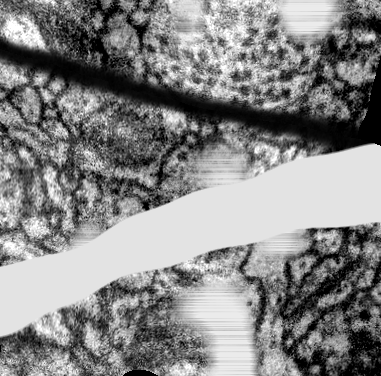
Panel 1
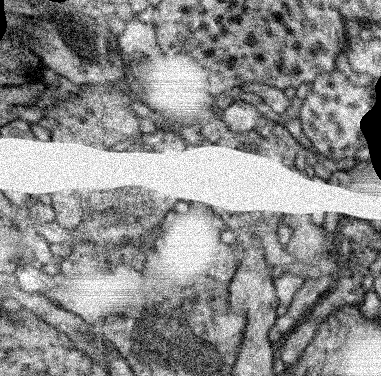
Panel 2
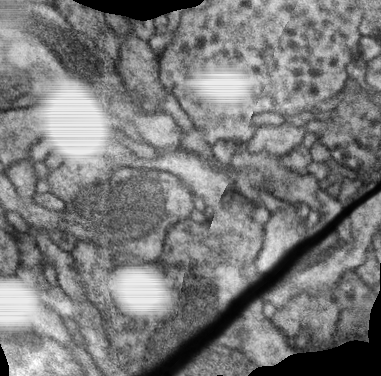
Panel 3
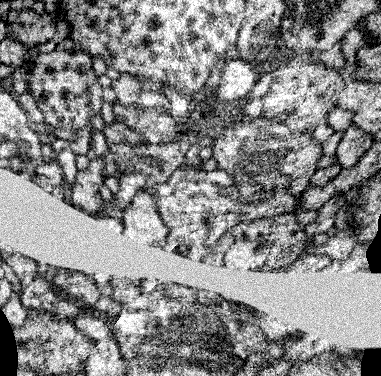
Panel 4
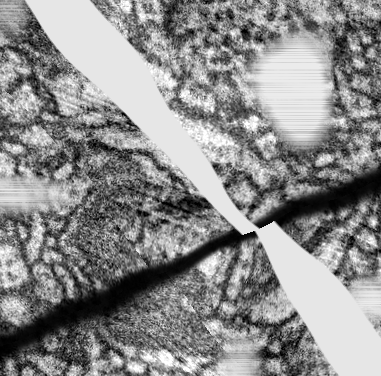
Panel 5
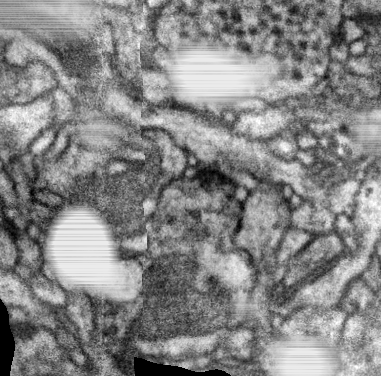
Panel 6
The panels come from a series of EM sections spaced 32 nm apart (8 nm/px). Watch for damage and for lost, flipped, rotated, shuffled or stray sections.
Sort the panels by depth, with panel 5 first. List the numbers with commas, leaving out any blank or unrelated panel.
5, 6, 3, 1, 4, 2

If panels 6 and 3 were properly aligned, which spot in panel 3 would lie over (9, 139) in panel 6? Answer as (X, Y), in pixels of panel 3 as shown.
(11, 143)

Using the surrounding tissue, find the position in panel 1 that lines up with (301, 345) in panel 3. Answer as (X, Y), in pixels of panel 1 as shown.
(315, 371)

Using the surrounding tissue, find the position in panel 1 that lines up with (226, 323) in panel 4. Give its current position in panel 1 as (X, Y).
(144, 312)

